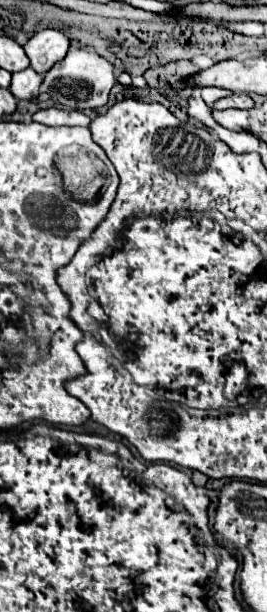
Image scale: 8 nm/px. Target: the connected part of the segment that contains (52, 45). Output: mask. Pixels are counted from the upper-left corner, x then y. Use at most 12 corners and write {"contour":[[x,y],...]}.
{"contour":[[38,31],[24,45],[30,67],[44,75],[66,57],[62,31]]}

